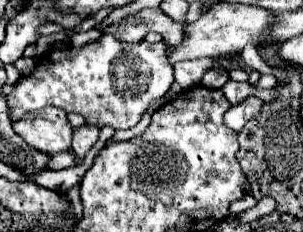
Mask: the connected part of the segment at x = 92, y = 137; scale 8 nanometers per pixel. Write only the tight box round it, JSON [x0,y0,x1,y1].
[72,124,100,156]

